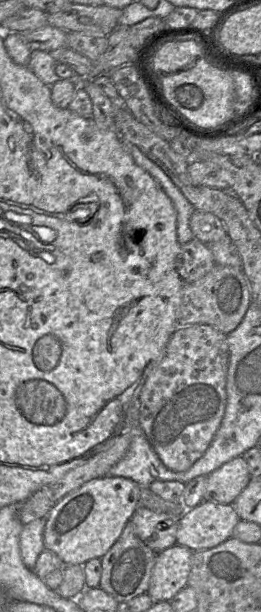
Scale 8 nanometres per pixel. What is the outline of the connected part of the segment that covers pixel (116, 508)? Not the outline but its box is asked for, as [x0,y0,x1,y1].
[43,475,141,565]

